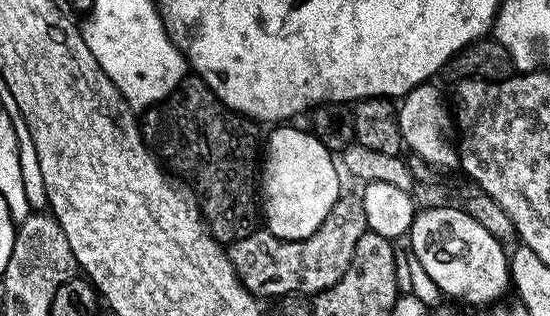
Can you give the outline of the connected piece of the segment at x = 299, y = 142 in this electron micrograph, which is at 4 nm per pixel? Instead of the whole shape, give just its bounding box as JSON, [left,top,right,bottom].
[259,126,342,240]

